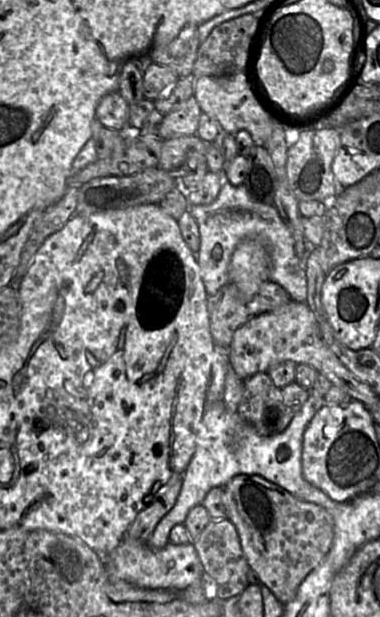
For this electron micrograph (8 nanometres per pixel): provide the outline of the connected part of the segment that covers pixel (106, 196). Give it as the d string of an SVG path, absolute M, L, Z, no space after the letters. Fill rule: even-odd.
M157 167L145 169L132 176L95 178L78 189L75 215L89 216L142 204L159 204L164 196L177 185L178 182L175 179Z

